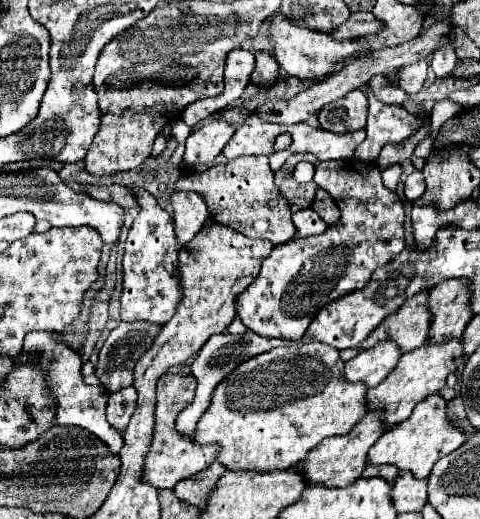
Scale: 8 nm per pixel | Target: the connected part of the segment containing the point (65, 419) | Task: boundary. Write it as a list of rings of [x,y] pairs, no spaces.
[[[31,332],[25,338],[25,352],[41,352],[41,364],[47,370],[47,382],[51,382],[51,390],[55,390],[55,396],[59,398],[59,410],[55,416],[57,424],[65,426],[79,426],[85,430],[91,430],[97,438],[101,438],[111,452],[119,452],[123,448],[123,434],[115,430],[107,418],[105,418],[105,404],[107,404],[107,390],[103,386],[87,386],[81,376],[81,358],[75,350],[67,348],[57,332]]]

